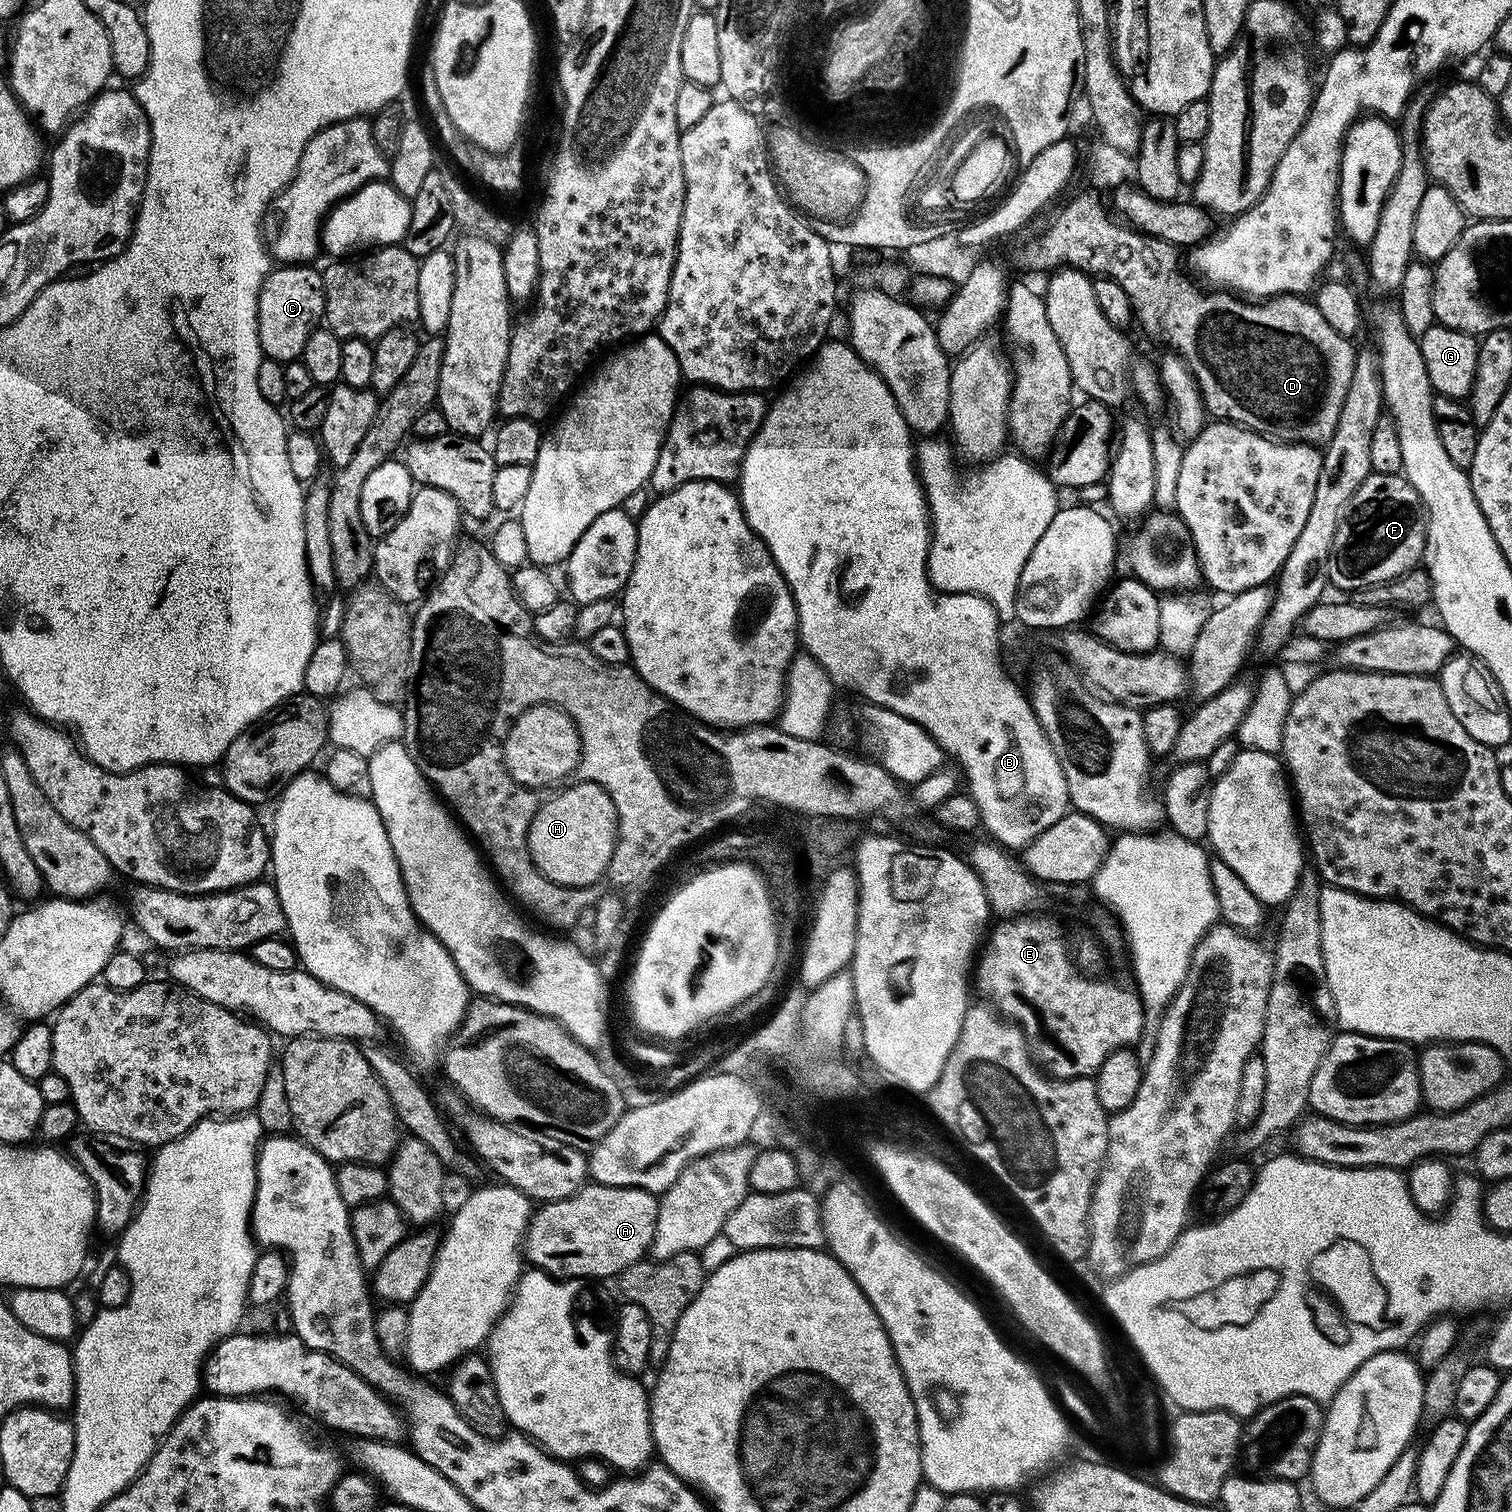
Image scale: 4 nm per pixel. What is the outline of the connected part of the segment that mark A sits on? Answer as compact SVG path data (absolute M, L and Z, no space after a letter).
M589 1182L570 1198L541 1203L533 1211L528 1233L524 1235L523 1255L533 1269L557 1278L583 1278L597 1282L603 1276L619 1277L629 1266L645 1259L651 1249L659 1205L660 1201L653 1193L641 1188L619 1188Z

